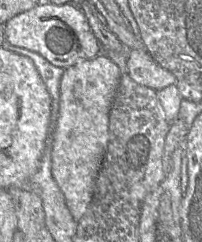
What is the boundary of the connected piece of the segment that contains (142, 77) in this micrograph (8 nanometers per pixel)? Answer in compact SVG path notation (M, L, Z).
M134 49L129 52L127 69L133 81L156 91L178 82L176 77L161 67L146 49Z

